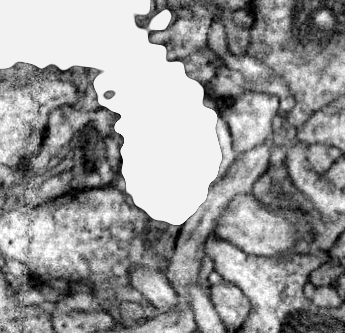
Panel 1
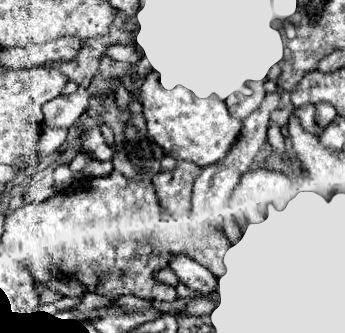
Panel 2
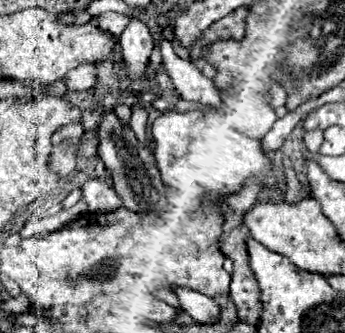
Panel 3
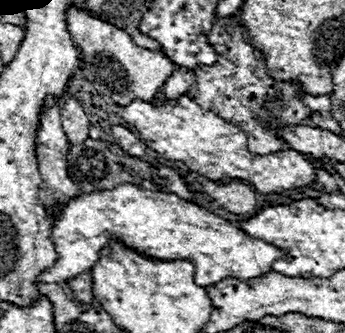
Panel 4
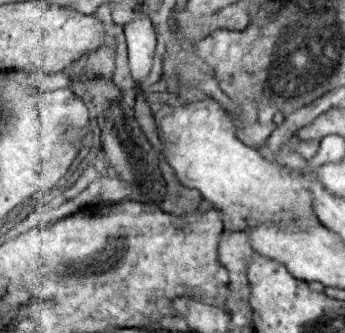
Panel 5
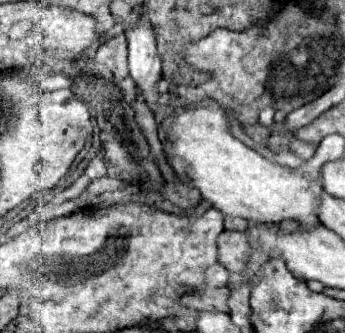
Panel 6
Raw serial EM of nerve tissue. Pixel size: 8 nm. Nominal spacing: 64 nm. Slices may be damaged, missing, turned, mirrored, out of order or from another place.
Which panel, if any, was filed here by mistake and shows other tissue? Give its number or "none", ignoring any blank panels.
4

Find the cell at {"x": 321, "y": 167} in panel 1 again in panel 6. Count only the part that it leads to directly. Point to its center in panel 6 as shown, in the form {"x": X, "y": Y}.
{"x": 303, "y": 151}

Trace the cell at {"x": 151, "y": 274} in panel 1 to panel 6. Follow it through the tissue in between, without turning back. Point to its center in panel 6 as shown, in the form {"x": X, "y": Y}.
{"x": 219, "y": 328}

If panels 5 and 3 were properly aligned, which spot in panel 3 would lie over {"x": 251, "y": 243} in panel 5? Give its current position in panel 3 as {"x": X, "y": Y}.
{"x": 254, "y": 234}

